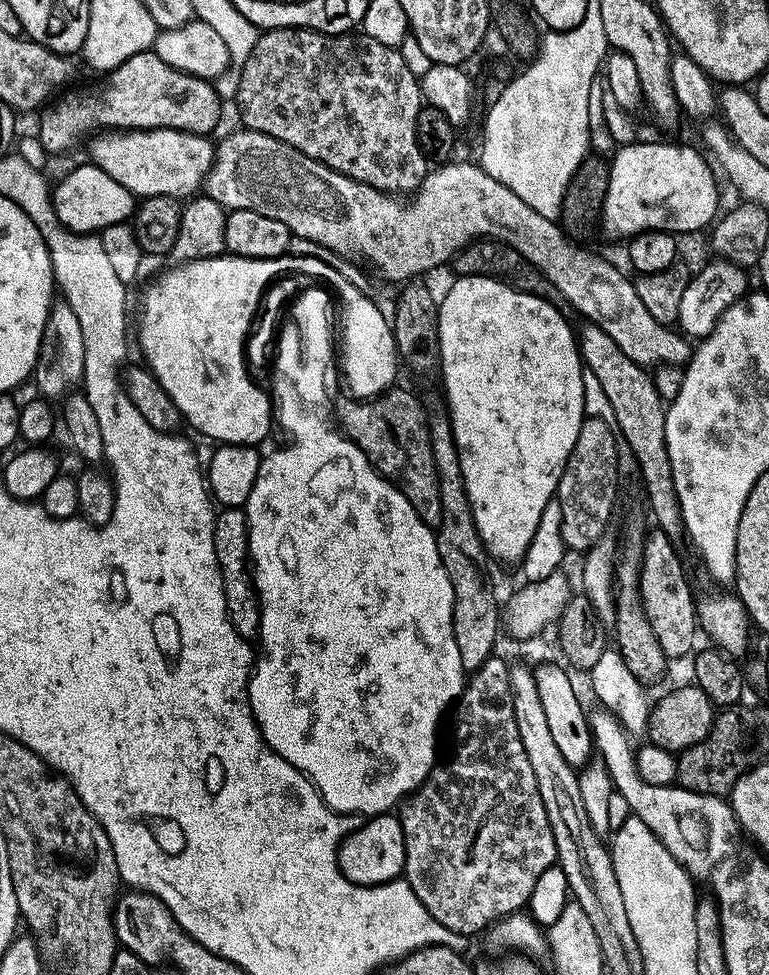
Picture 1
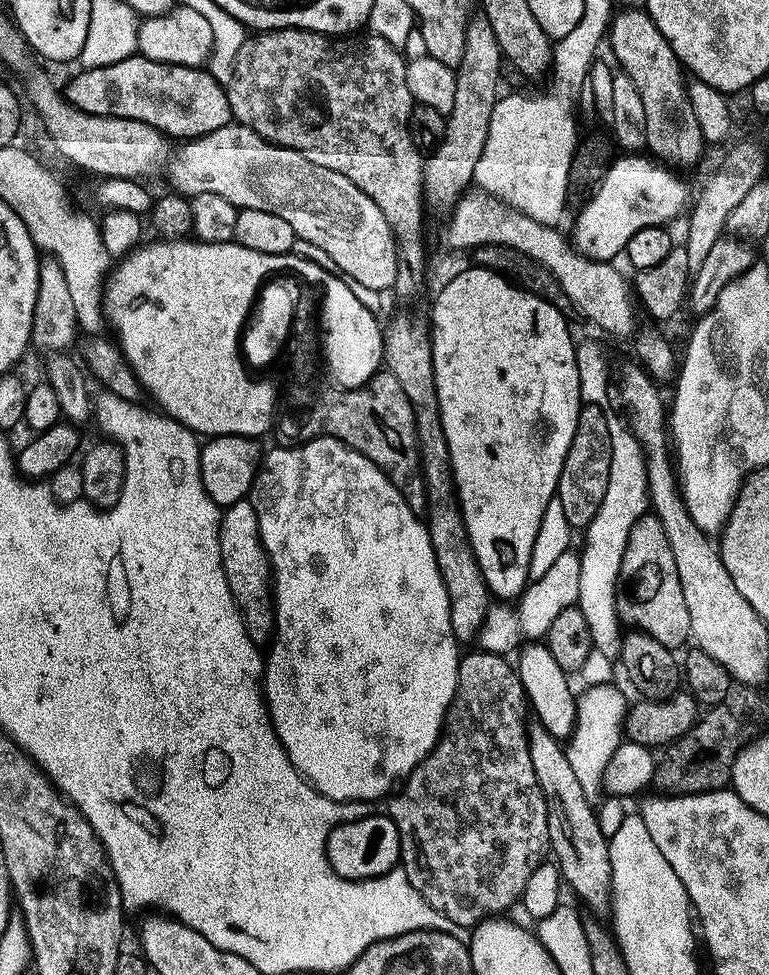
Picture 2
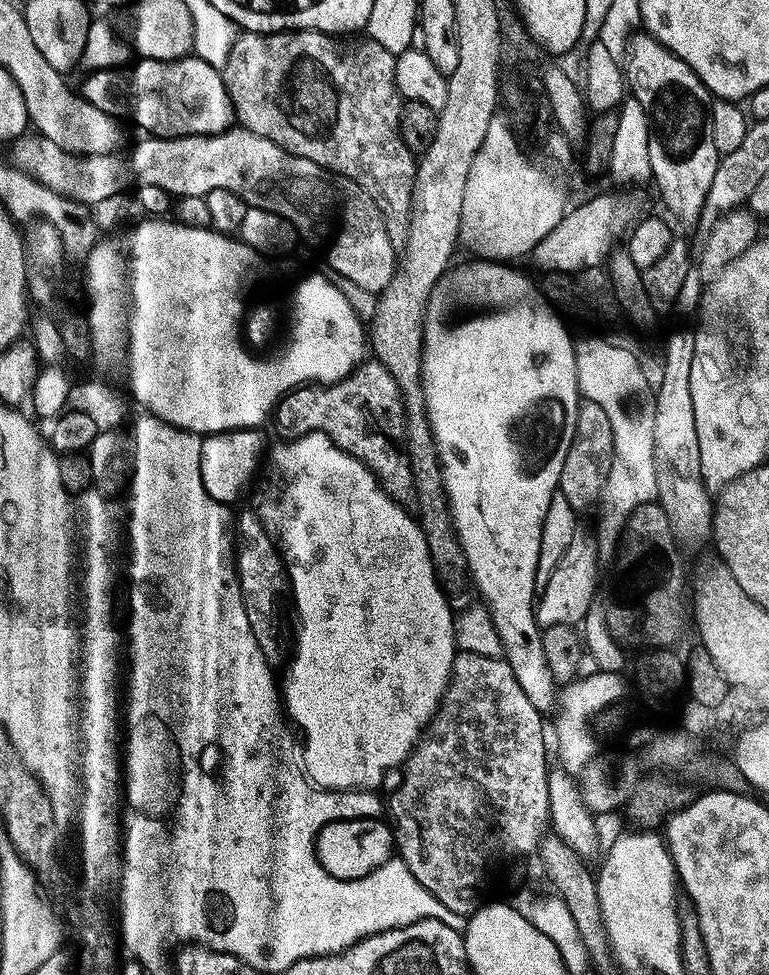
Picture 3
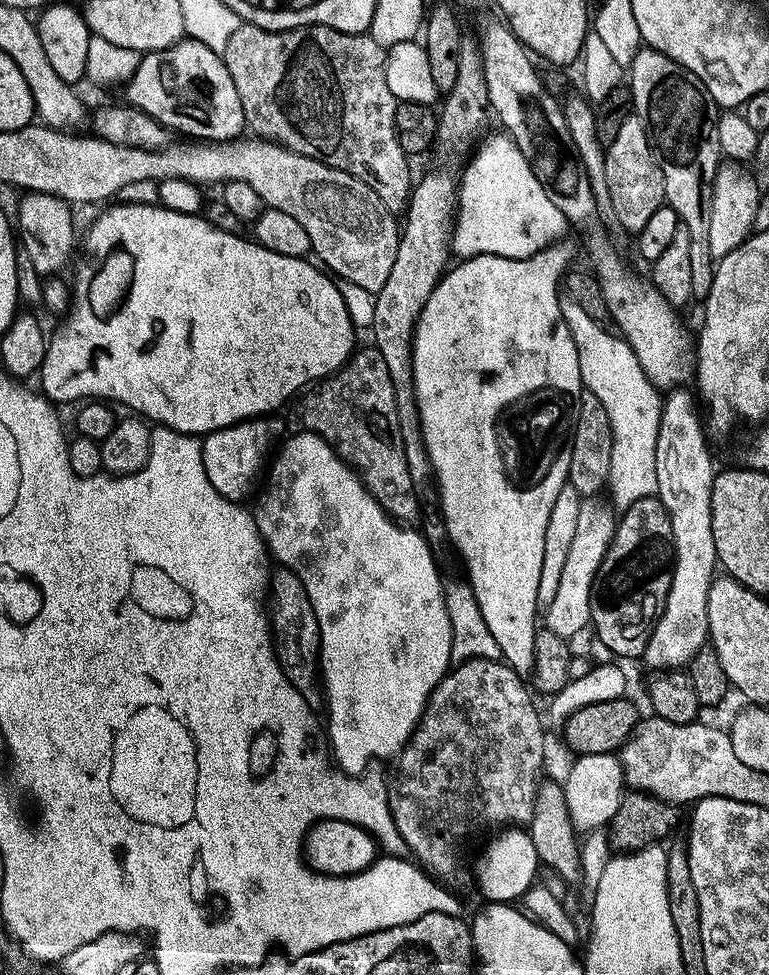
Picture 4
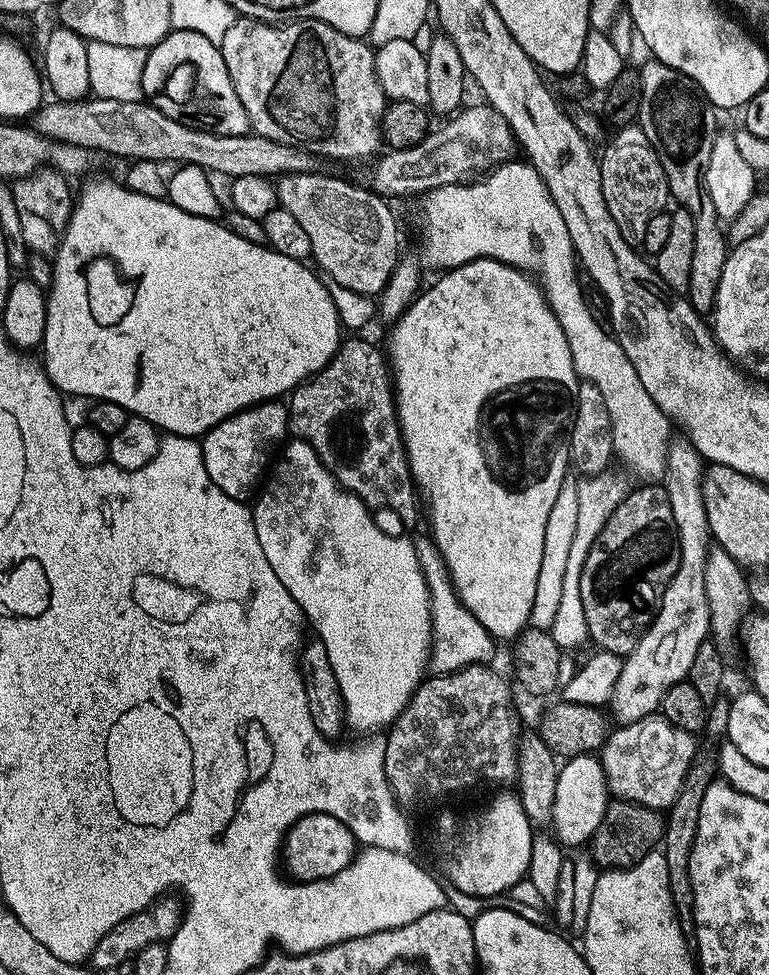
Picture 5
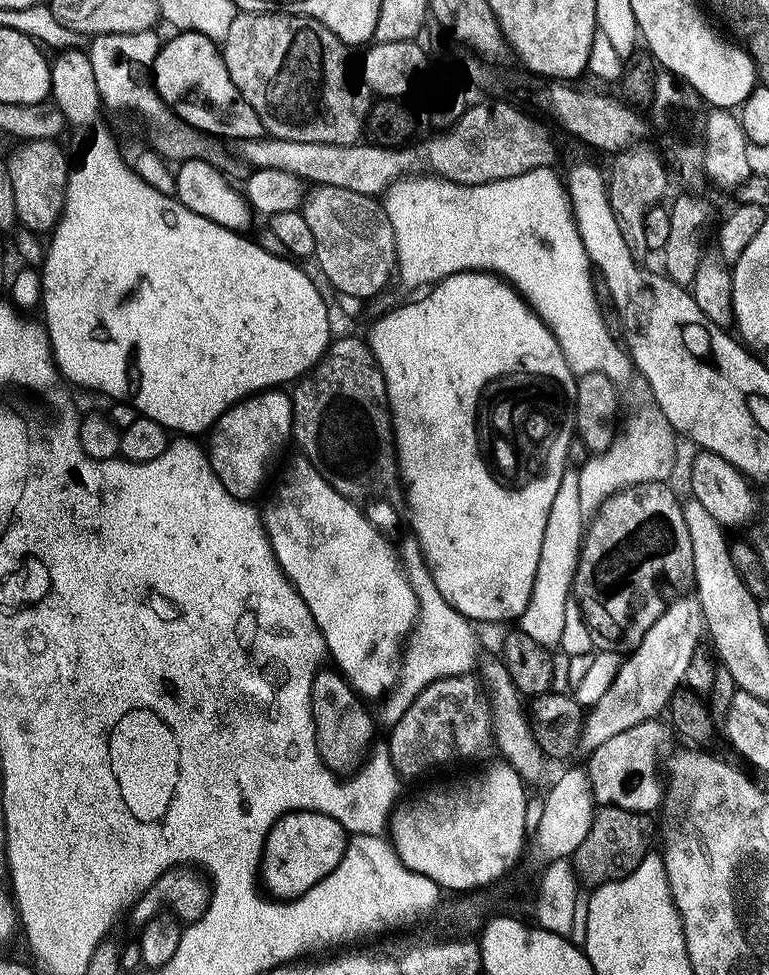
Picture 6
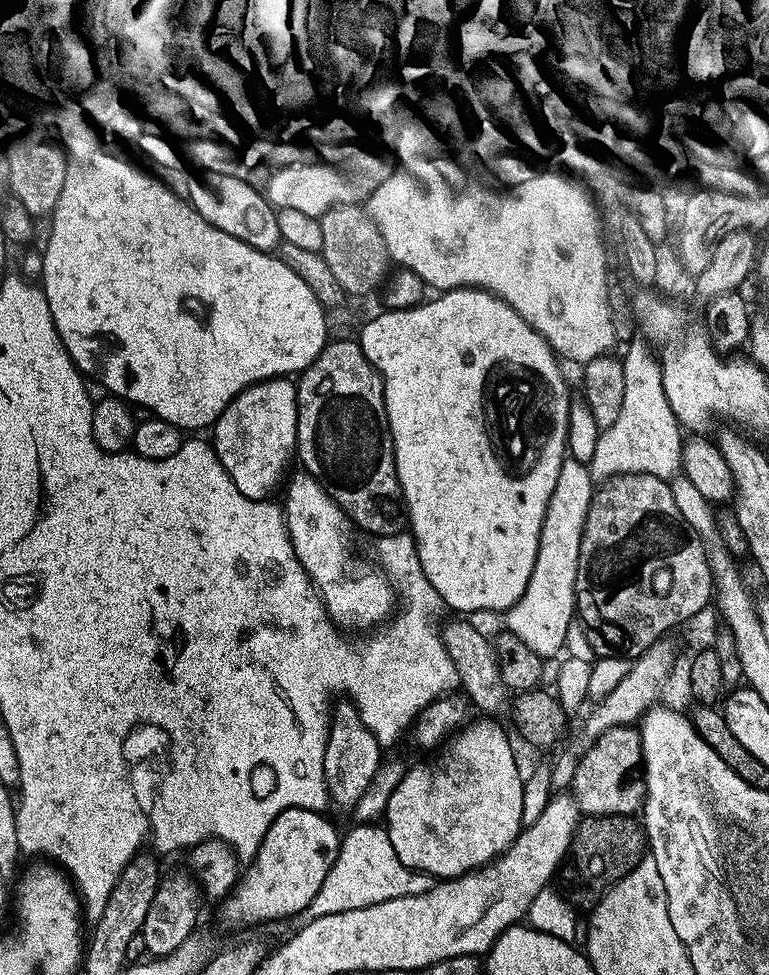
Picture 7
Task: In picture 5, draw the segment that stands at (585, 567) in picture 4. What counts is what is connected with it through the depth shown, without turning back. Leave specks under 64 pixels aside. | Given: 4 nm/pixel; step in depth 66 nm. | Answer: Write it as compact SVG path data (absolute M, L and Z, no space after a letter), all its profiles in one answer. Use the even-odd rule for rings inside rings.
M609 468L598 475L581 477L577 481L578 507L577 529L574 530L573 544L570 545L569 561L565 571L565 581L562 582L562 597L558 604L558 612L550 629L552 637L565 651L572 652L579 649L584 640L589 639L588 627L586 626L586 614L582 605L581 576L582 567L585 566L586 558L597 541L598 534L610 518L610 514L618 508L632 489L629 475L622 470L615 472Z

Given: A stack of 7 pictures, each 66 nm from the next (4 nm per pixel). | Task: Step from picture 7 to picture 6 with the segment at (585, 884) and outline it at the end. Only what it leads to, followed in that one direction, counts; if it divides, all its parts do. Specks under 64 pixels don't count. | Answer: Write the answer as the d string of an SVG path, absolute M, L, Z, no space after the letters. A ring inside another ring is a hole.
M609 804L597 807L592 814L592 825L582 841L582 846L570 858L576 879L581 885L595 886L614 882L638 870L641 862L653 851L652 839L656 836L656 824L647 812L622 810Z

